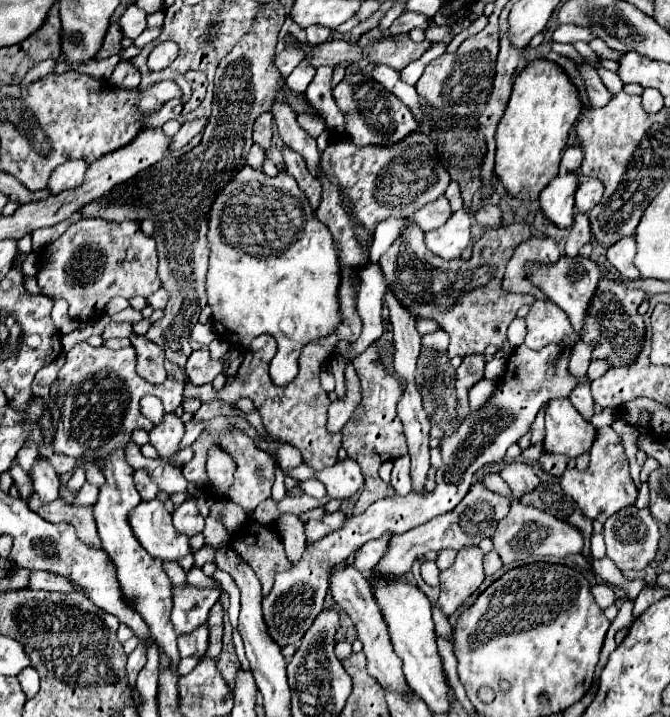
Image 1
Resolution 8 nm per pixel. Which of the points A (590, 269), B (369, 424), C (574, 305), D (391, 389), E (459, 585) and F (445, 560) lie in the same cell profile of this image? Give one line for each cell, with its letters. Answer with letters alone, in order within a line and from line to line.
A C
B D
E
F

